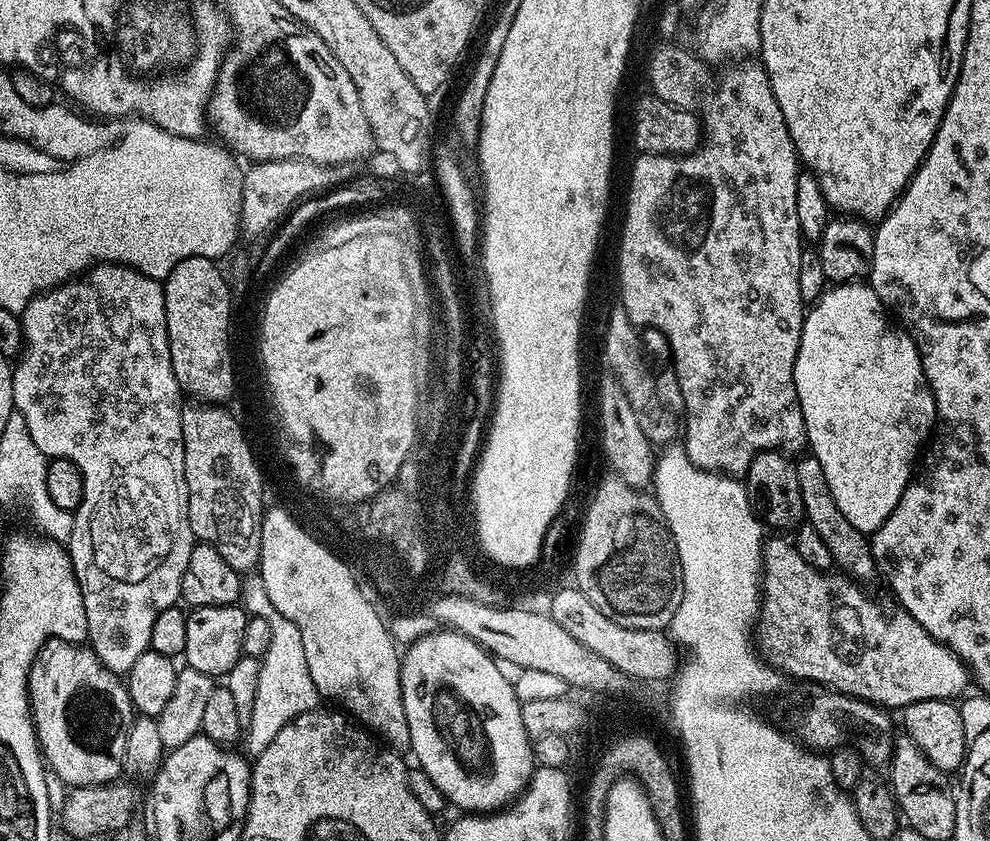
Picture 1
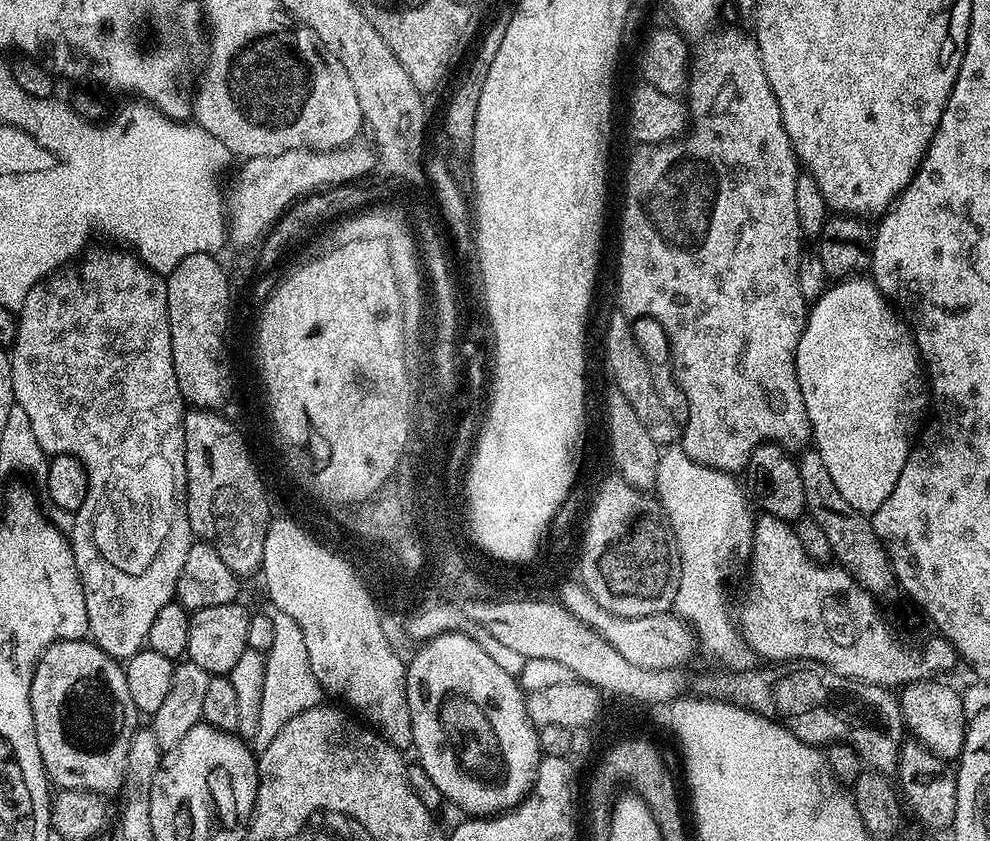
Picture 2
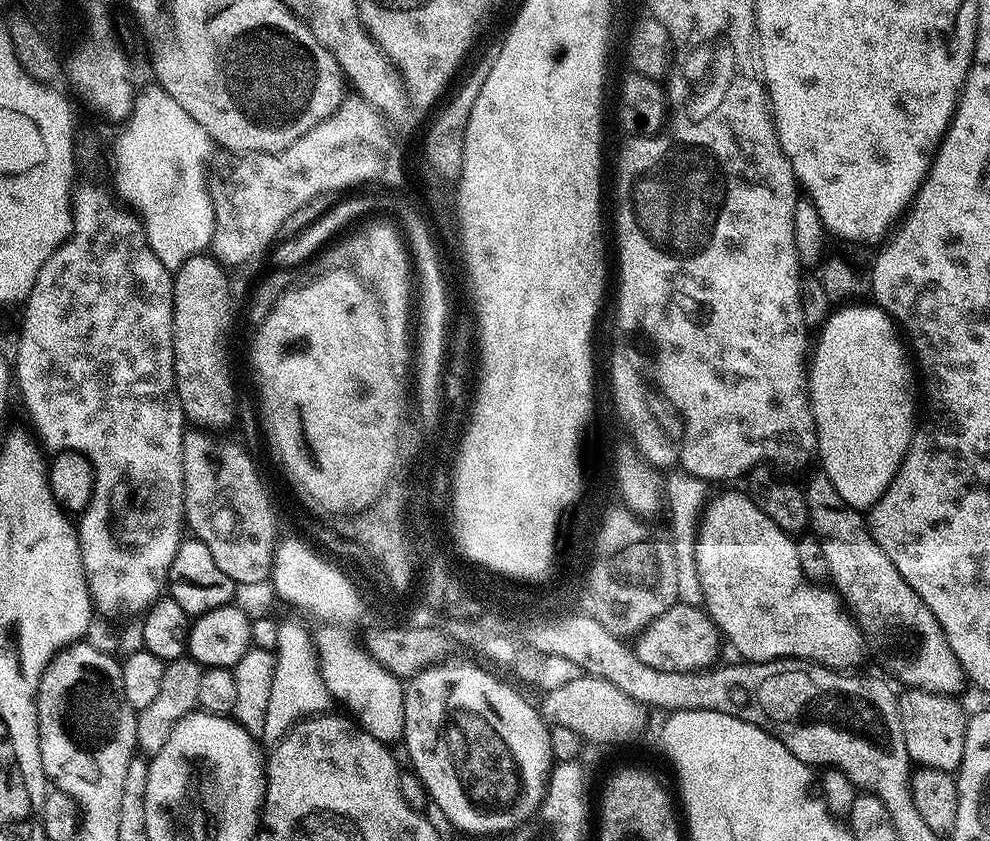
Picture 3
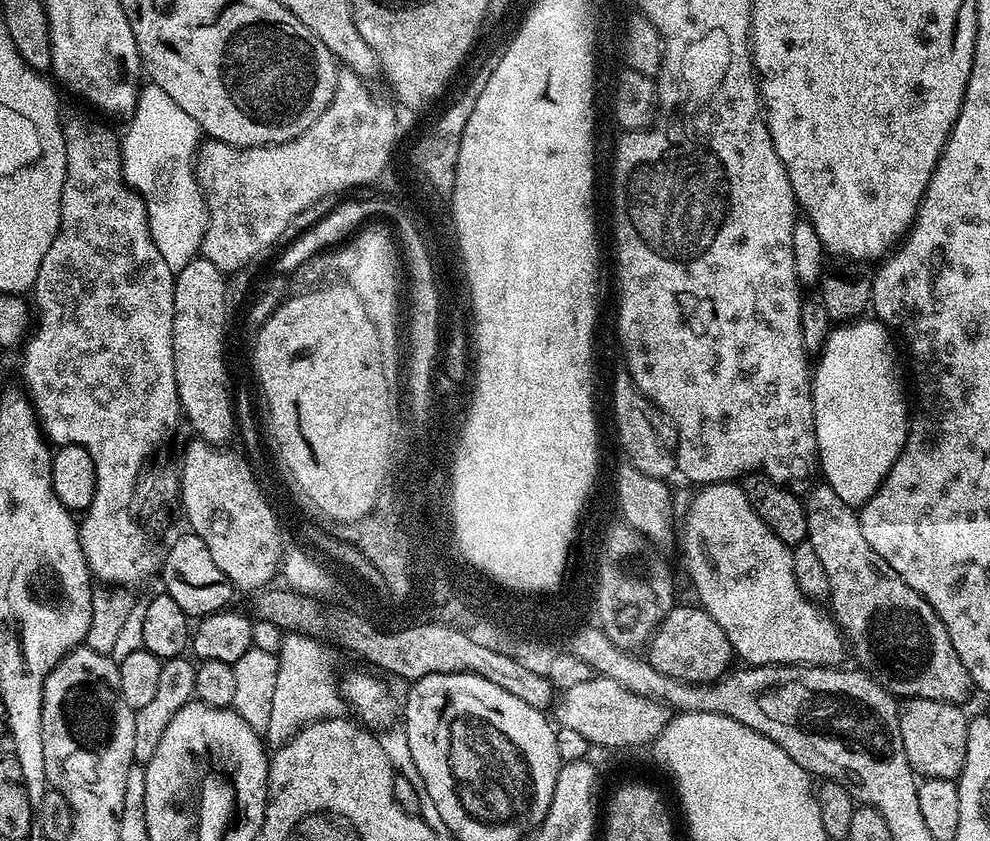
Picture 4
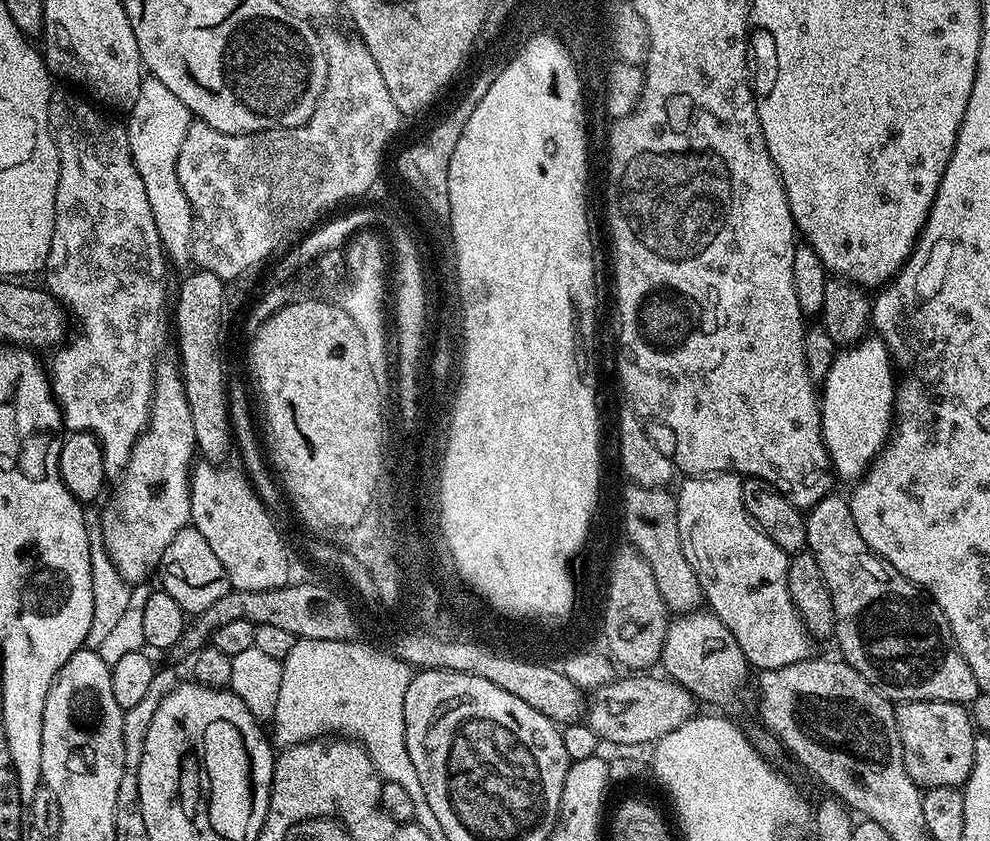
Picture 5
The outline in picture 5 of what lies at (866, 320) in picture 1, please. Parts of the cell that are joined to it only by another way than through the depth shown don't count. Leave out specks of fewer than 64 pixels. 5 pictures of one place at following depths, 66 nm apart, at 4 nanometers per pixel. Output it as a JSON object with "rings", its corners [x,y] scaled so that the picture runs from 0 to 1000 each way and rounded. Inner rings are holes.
{"rings":[[[874,402],[856,416],[845,417],[826,474],[830,521],[840,560],[847,570],[868,572],[896,528],[903,508],[905,454],[901,423],[888,402]]]}

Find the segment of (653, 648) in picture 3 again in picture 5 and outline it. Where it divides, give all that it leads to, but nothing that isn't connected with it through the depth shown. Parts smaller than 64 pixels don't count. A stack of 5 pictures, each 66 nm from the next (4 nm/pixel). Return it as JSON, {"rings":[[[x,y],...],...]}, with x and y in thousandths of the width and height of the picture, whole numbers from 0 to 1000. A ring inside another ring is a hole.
{"rings":[[[717,725],[692,728],[684,731],[676,741],[666,793],[672,794],[670,798],[673,800],[674,807],[688,813],[693,822],[703,829],[704,834],[711,836],[712,832],[715,837],[724,837],[727,841],[724,843],[727,844],[735,844],[731,842],[737,841],[751,825],[752,817],[756,813],[756,799],[758,800],[754,778],[749,778],[749,768],[745,768],[741,754],[737,754],[737,749],[733,749],[731,741]]]}

